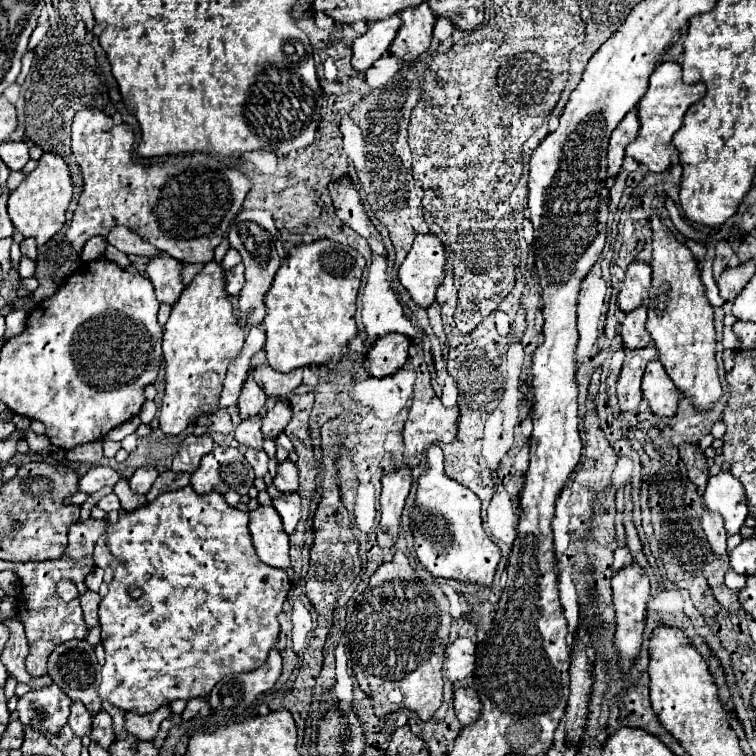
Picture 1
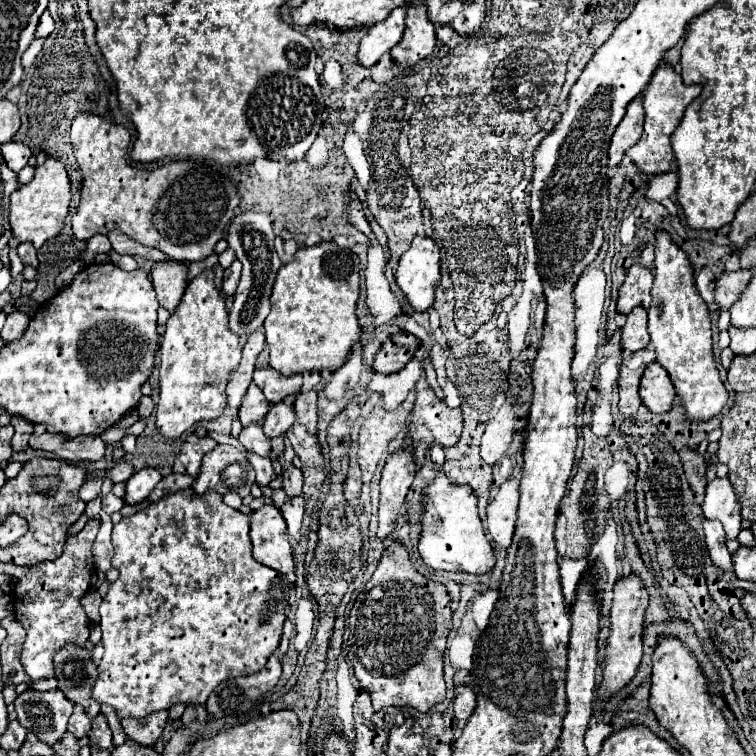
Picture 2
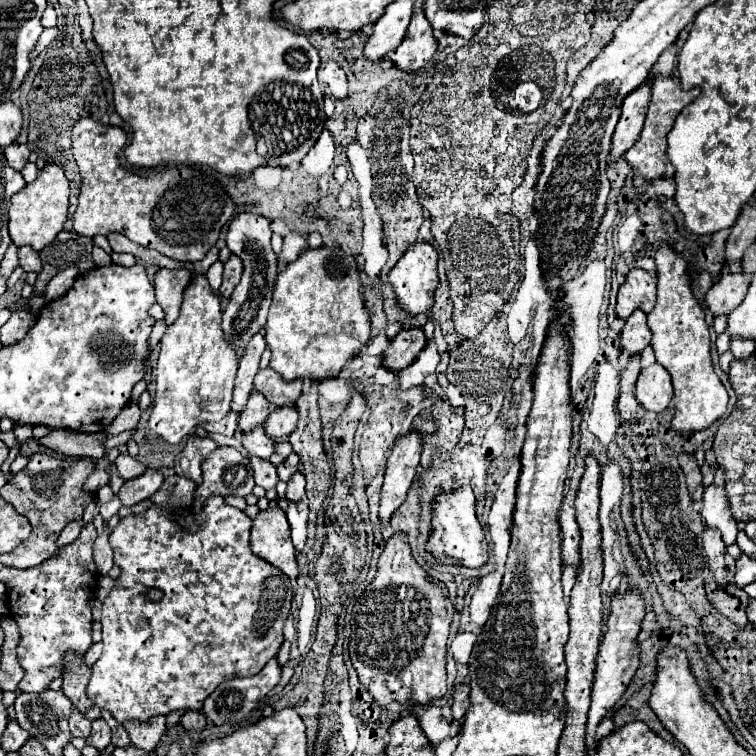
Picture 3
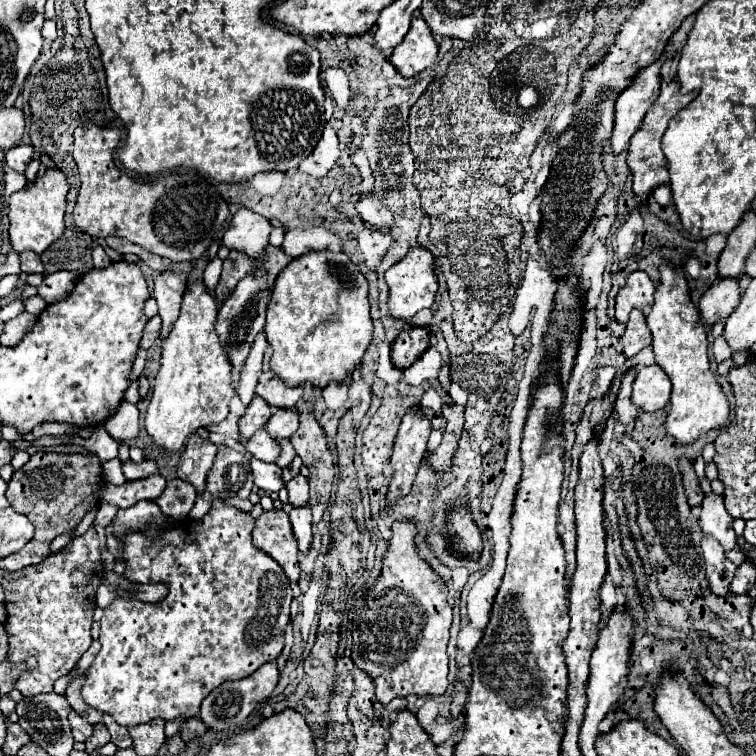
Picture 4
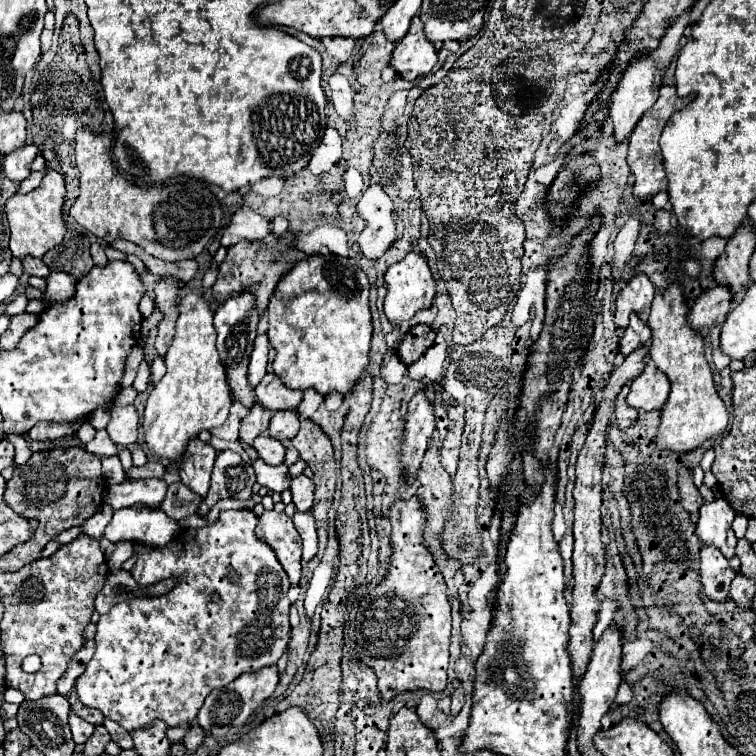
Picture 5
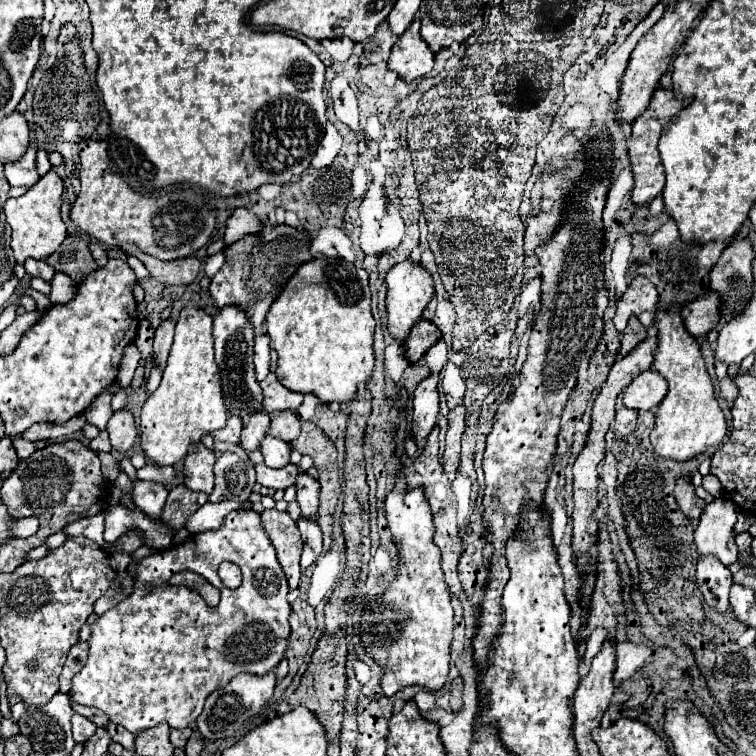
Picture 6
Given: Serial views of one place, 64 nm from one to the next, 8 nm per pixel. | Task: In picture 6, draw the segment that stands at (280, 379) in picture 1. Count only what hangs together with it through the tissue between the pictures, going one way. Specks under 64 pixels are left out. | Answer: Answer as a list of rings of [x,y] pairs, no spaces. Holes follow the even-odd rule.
[[[268,374],[264,382],[260,382],[260,388],[262,388],[262,404],[264,404],[264,410],[268,414],[274,414],[274,412],[284,412],[284,410],[292,410],[296,412],[298,406],[302,404],[304,400],[304,394],[300,392],[292,392],[288,388],[284,388],[280,384],[280,380],[276,378],[276,374]]]

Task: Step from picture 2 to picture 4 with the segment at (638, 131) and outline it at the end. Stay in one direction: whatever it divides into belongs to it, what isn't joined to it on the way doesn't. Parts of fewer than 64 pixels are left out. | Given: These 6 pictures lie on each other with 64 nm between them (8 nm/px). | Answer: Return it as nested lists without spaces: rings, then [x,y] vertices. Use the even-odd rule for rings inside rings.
[[[664,58],[638,72],[634,82],[616,100],[616,124],[612,132],[612,152],[620,154],[628,148],[630,136],[640,128],[650,104],[656,100],[660,88],[660,66]]]

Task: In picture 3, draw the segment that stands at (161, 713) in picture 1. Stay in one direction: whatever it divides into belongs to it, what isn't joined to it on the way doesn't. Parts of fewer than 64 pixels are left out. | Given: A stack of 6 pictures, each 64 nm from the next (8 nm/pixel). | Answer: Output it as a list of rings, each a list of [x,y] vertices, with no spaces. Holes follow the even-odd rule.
[[[152,716],[152,720],[148,722],[138,722],[138,720],[132,720],[128,724],[124,724],[128,736],[130,736],[130,742],[144,750],[144,752],[152,752],[156,748],[156,744],[160,742],[162,734],[166,732],[166,716]]]

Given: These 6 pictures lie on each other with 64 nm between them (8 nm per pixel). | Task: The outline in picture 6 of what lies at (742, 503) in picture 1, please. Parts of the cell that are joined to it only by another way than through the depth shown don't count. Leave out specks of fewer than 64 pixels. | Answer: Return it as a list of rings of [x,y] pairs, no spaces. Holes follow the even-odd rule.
[[[716,498],[712,504],[706,504],[704,512],[700,514],[700,524],[694,532],[698,554],[716,554],[726,566],[736,562],[738,550],[732,530],[736,516],[738,508],[728,498]]]

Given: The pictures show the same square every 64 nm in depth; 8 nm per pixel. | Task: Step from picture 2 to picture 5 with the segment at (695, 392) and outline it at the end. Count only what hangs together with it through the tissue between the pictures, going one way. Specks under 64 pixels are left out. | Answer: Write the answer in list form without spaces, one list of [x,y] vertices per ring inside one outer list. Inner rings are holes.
[[[674,282],[666,290],[656,292],[648,318],[648,326],[652,330],[650,356],[672,384],[670,396],[662,408],[656,444],[674,452],[690,452],[708,438],[720,438],[728,426],[728,410],[718,396],[712,370],[704,358],[702,334],[690,328],[688,310],[682,286]]]

